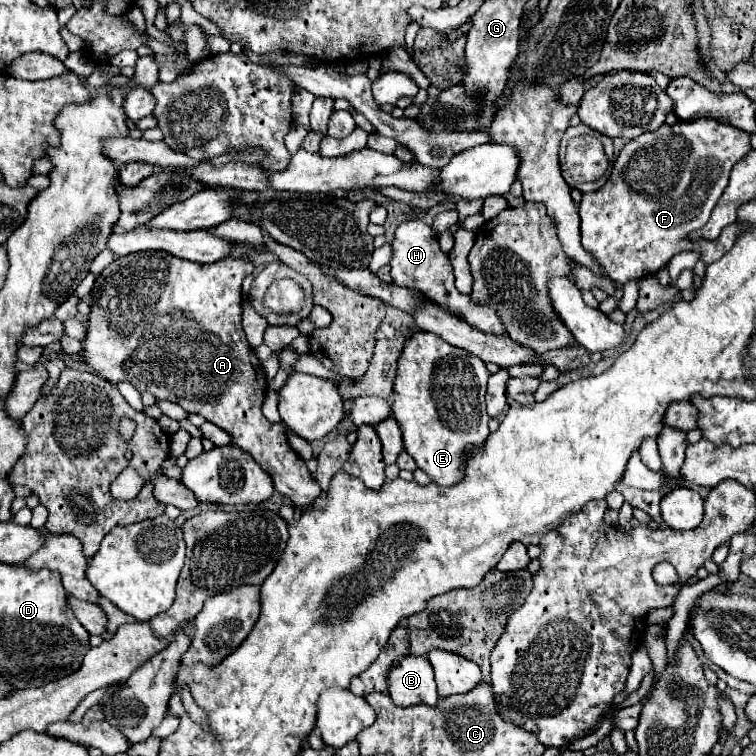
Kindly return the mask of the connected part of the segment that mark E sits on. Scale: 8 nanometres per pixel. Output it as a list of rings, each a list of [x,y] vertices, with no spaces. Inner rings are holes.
[[[415,333],[401,353],[393,417],[403,431],[405,451],[437,485],[457,485],[465,477],[467,457],[481,451],[489,437],[489,415],[485,413],[487,377],[489,371],[479,357],[449,345],[433,333]]]

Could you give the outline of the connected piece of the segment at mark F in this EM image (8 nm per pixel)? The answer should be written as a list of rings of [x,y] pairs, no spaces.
[[[695,119],[677,121],[673,127],[661,125],[657,131],[629,141],[617,155],[609,181],[579,201],[583,249],[619,283],[655,275],[681,251],[701,253],[707,265],[721,259],[745,227],[729,225],[713,241],[691,241],[687,235],[709,221],[711,209],[729,183],[733,165],[751,149],[749,137],[733,125]]]

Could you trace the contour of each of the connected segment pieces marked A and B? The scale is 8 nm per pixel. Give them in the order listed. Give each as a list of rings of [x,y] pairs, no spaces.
[[[139,251],[117,257],[95,281],[83,355],[103,379],[111,383],[129,381],[139,391],[149,391],[155,399],[169,399],[187,413],[197,413],[227,431],[233,445],[245,449],[273,477],[275,489],[303,509],[319,497],[321,487],[311,477],[305,461],[291,449],[285,425],[269,423],[261,413],[267,377],[241,325],[241,283],[249,273],[253,273],[253,263],[247,255],[223,257],[207,265],[177,259],[165,251]]]
[[[403,655],[399,663],[395,663],[387,675],[387,689],[393,703],[401,707],[427,703],[437,703],[437,689],[433,679],[433,667],[427,657]]]

